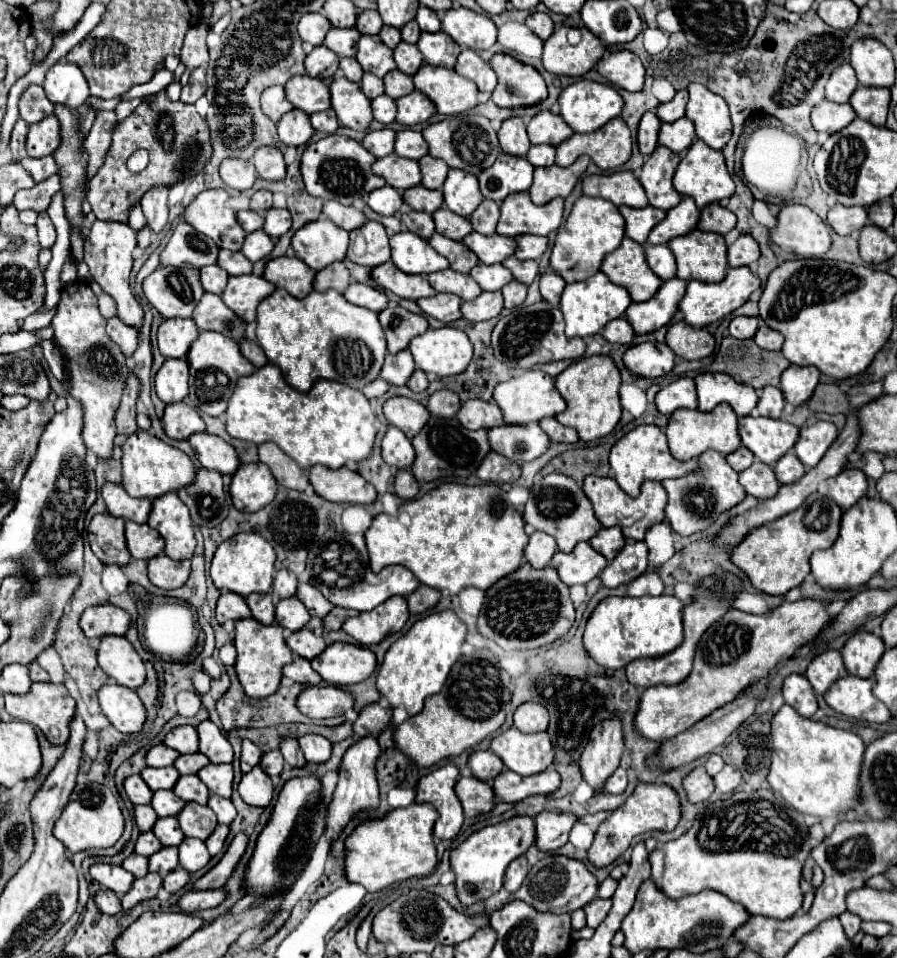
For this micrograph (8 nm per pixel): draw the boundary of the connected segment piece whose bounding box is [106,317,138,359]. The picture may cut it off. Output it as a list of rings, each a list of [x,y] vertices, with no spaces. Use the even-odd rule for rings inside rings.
[[[112,317],[108,321],[108,327],[106,327],[110,339],[120,347],[122,355],[128,359],[132,357],[132,353],[136,351],[138,347],[138,335],[134,335],[134,331],[130,331],[130,327],[126,327],[124,323],[118,323],[118,317]]]

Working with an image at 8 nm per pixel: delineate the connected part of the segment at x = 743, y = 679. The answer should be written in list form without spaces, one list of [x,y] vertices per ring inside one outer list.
[[[800,599],[796,603],[784,601],[776,609],[770,609],[762,615],[730,609],[702,635],[692,673],[686,677],[686,681],[680,685],[658,685],[642,693],[640,711],[636,715],[638,729],[642,735],[658,743],[676,737],[718,707],[732,703],[746,691],[746,687],[766,679],[782,661],[792,659],[800,647],[816,639],[816,635],[830,621],[832,615],[828,615],[826,603],[816,599]]]

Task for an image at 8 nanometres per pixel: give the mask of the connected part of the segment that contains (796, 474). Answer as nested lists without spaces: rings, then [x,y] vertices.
[[[786,453],[782,459],[778,459],[774,473],[780,483],[794,483],[806,473],[806,467],[800,463],[800,459],[794,453]]]

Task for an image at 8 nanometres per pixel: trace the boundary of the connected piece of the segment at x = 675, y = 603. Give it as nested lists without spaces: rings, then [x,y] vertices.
[[[672,595],[644,597],[606,597],[592,613],[584,631],[584,647],[590,657],[610,669],[622,669],[640,657],[662,657],[672,653],[684,639],[684,603]]]

